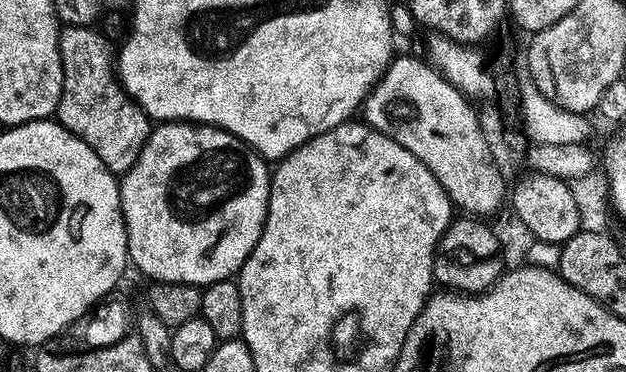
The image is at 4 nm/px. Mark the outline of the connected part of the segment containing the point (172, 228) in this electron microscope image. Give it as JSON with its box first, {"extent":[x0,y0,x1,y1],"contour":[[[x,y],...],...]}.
{"extent":[119,121,272,288],"contour":[[[163,121],[158,124],[152,130],[150,137],[145,141],[145,145],[141,149],[141,153],[137,157],[137,161],[133,166],[127,170],[126,175],[122,176],[119,185],[119,196],[121,197],[121,209],[123,210],[123,220],[127,226],[127,254],[133,267],[136,267],[143,275],[148,275],[148,280],[158,281],[161,283],[192,283],[197,288],[204,288],[209,283],[216,283],[222,279],[230,279],[243,267],[244,261],[249,257],[249,253],[253,253],[253,245],[257,245],[257,241],[261,237],[263,232],[263,226],[265,225],[265,217],[267,216],[267,206],[269,205],[269,193],[271,192],[271,177],[272,172],[269,170],[268,160],[264,159],[263,156],[258,155],[251,146],[245,141],[241,141],[232,131],[222,131],[220,127],[211,127],[208,123],[188,123],[186,121]]]}

